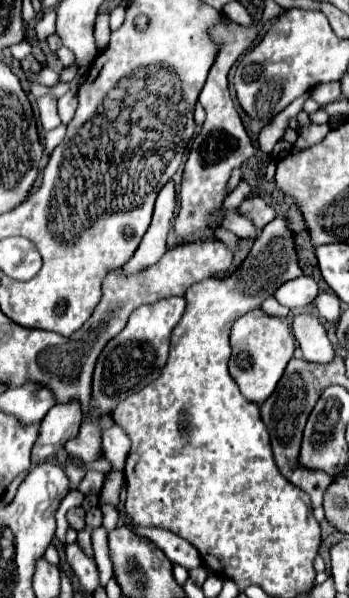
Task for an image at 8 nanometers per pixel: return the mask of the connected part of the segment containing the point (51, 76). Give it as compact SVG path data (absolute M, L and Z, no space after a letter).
M42 69L42 71L38 71L38 73L28 73L28 71L24 71L24 75L30 79L30 75L32 77L38 77L38 83L40 85L56 85L58 83L58 73L56 71L52 71L52 69Z

